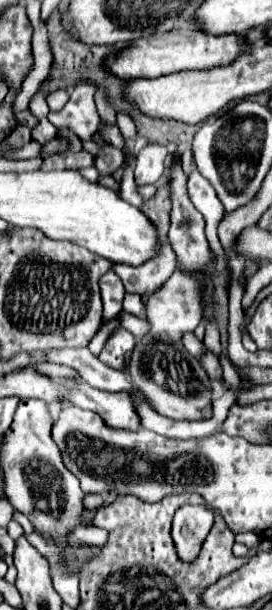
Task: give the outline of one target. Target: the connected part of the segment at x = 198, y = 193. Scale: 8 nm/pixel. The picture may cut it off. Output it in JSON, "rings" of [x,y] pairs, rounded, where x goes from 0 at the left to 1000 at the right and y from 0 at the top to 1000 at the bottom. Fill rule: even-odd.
{"rings":[[[706,269],[706,282],[691,289],[691,315],[699,315],[699,328],[713,331],[713,338],[735,344],[735,351],[757,361],[757,390],[776,410],[794,413],[794,433],[801,433],[794,449],[809,449],[824,443],[824,436],[838,436],[831,416],[824,416],[798,384],[801,364],[809,364],[809,354],[824,351],[824,341],[787,315],[787,308],[772,305],[772,298],[735,289],[735,282],[713,269]]]}

